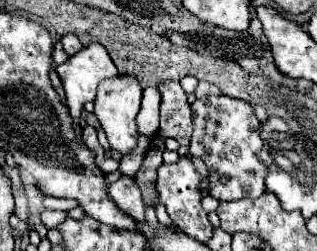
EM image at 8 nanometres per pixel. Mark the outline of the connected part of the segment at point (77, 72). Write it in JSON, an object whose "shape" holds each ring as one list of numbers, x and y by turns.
{"shape":[[90,44,90,46,84,46,78,54,70,56,64,64,56,66,56,74,60,76,62,80,62,88,66,92,66,104,70,108,70,114,72,114,74,126,76,126,76,138,80,139,82,135,82,128,80,126,80,114,84,110,84,104,86,102,94,102,96,98,96,92,98,92,98,84,106,78,116,78,120,76,114,62,110,60,108,52,104,46,100,44]]}

